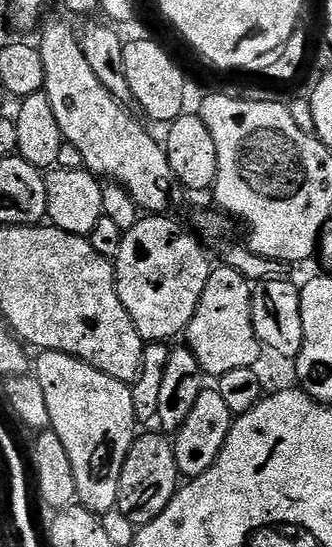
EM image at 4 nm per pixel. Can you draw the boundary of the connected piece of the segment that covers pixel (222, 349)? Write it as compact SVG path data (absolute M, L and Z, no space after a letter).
M219 265L212 270L197 313L193 313L185 332L185 345L201 365L204 376L218 377L233 369L255 367L259 354L264 354L265 348L253 329L252 294L253 283L235 269Z

